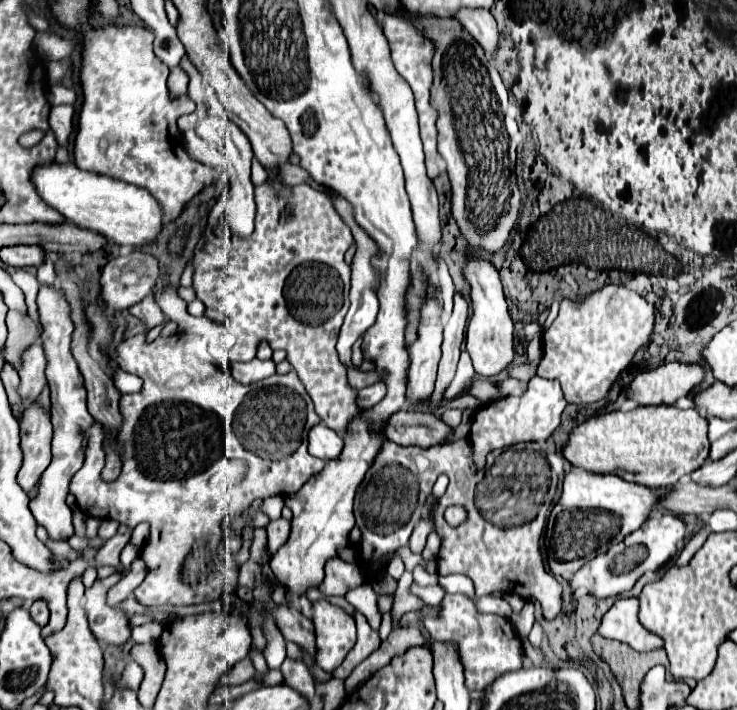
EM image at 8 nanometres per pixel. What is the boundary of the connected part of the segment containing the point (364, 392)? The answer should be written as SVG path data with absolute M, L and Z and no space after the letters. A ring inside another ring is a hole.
M376 383L376 385L370 385L370 387L358 391L358 405L372 407L372 405L378 405L384 397L386 397L386 385Z

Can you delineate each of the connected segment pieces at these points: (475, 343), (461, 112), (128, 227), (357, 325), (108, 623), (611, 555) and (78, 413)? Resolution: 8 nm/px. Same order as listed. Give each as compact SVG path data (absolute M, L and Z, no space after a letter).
M474 255L464 269L464 275L472 285L472 317L466 327L466 351L472 359L474 371L480 377L494 377L506 371L514 361L514 323L508 313L498 271L488 261L482 261Z
M424 17L416 23L420 29L428 33L428 37L436 45L436 55L432 61L434 69L434 85L432 85L432 107L438 109L438 151L446 161L446 171L450 177L452 189L452 217L466 239L468 249L474 247L486 253L496 253L506 247L510 241L510 231L516 227L522 211L522 193L516 177L516 147L518 143L512 141L512 135L506 127L506 107L508 107L508 91L494 67L488 63L482 47L468 35L462 23L452 19L434 19Z
M50 163L46 167L38 167L34 171L34 185L38 189L38 195L68 221L82 229L100 233L118 245L150 245L158 241L162 233L162 205L142 187L82 171L74 163Z
M328 191L326 193L336 211L340 213L340 217L344 219L344 223L352 229L352 235L354 235L354 241L356 241L356 255L354 255L354 261L352 261L352 285L350 285L350 309L344 317L344 325L340 329L340 337L338 337L338 355L340 355L340 361L344 365L350 365L350 353L352 353L352 345L356 343L358 337L362 337L364 331L368 331L374 321L376 321L376 315L378 315L378 273L374 271L374 265L370 263L370 259L374 259L374 255L378 255L378 247L374 247L374 239L370 239L370 235L366 235L366 231L362 231L362 227L358 227L356 219L354 219L354 207L350 207L350 203L346 203L346 199L342 199L342 195L334 193L334 191Z
M118 573L104 579L96 579L84 595L84 609L88 613L92 633L110 645L122 645L126 643L126 639L130 639L126 613L120 613L120 609L106 605L106 593L118 581Z
M656 511L638 531L628 535L622 543L610 547L604 555L598 555L590 563L586 563L570 581L570 587L586 589L594 597L614 597L620 593L626 593L634 587L634 583L642 577L646 571L658 571L668 561L672 561L678 553L678 547L686 539L686 523L670 513L670 511Z
M40 285L38 291L38 317L42 323L42 345L48 357L48 383L52 395L52 425L54 425L54 439L52 439L52 463L40 477L38 495L30 501L30 509L38 525L42 525L52 539L68 539L74 535L72 527L72 511L66 505L70 479L84 463L86 451L86 431L94 421L86 409L86 387L82 383L82 373L78 371L78 363L74 363L74 355L70 351L70 339L74 331L74 323L70 319L70 305L66 303L66 295L60 287L54 285Z

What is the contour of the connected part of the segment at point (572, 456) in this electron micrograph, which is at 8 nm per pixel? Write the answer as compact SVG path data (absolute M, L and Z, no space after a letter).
M642 405L632 411L612 411L590 417L582 425L574 427L568 445L564 447L564 457L576 467L594 473L614 473L626 481L642 483L652 489L672 487L682 475L696 471L708 459L708 455L708 419L702 417L696 409L678 409L674 405Z

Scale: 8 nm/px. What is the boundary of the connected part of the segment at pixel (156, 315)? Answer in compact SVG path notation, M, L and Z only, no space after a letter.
M152 297L142 299L142 303L136 303L136 305L134 305L134 307L130 307L128 311L130 311L132 315L140 317L142 321L146 321L148 329L150 329L150 327L156 327L156 325L160 325L160 323L164 321L162 311L160 311L160 307L156 305L156 301L154 301Z

